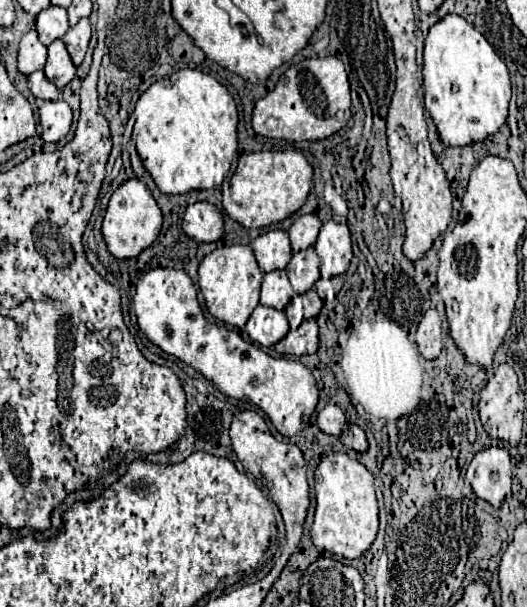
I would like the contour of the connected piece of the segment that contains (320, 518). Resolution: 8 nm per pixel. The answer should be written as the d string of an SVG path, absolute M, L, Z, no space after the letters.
M333 452L315 470L315 522L311 538L317 550L329 550L347 560L359 558L375 540L379 530L379 506L375 498L373 474L355 458Z

